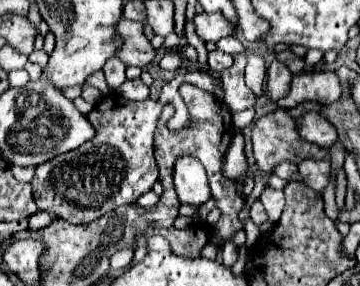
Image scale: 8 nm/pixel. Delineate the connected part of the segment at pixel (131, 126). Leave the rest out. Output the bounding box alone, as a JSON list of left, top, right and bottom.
[31,71,215,225]

